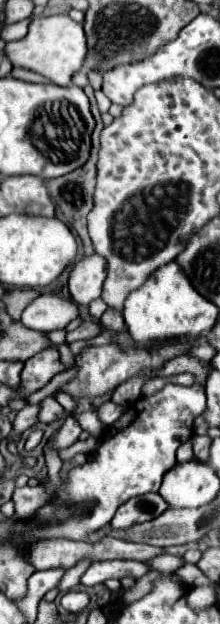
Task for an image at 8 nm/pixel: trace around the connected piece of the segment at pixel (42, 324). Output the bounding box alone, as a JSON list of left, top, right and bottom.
[22,294,78,332]

